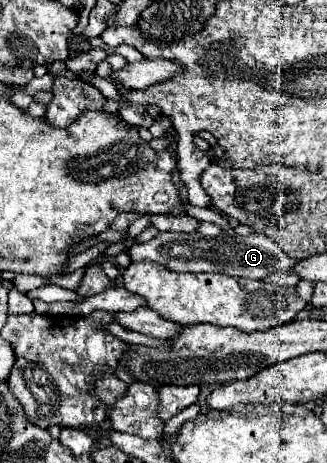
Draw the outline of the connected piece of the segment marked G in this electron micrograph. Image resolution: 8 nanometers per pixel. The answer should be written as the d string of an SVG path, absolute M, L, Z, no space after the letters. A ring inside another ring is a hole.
M163 232L145 244L131 246L129 256L135 262L137 260L159 262L171 268L173 272L217 272L251 280L263 280L265 276L275 272L289 272L295 264L299 264L297 258L287 256L281 250L281 246L275 244L271 238L261 234L239 236L235 232L225 232L217 238L205 238L197 232Z

